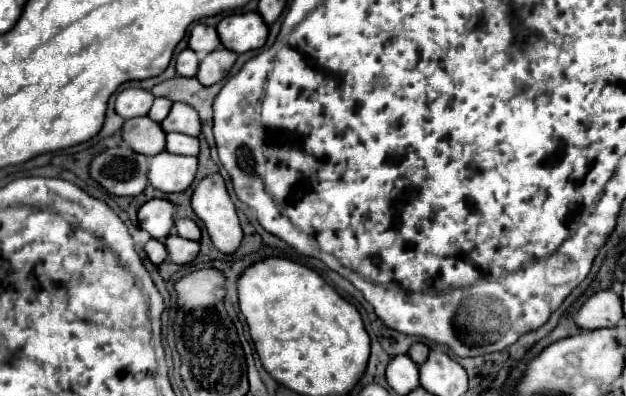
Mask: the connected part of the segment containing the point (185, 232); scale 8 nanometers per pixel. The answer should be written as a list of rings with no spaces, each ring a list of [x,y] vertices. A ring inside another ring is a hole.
[[[176,218],[174,228],[176,228],[176,234],[186,240],[200,240],[200,228],[190,218]]]

